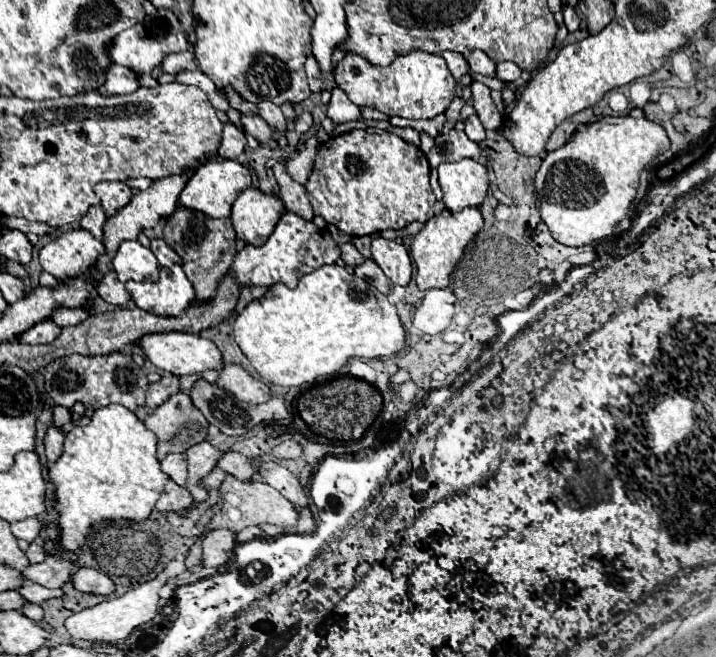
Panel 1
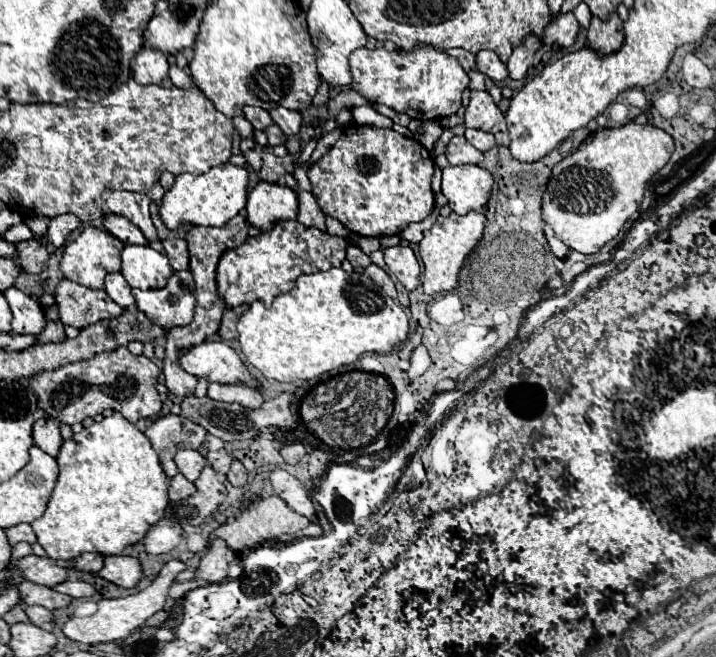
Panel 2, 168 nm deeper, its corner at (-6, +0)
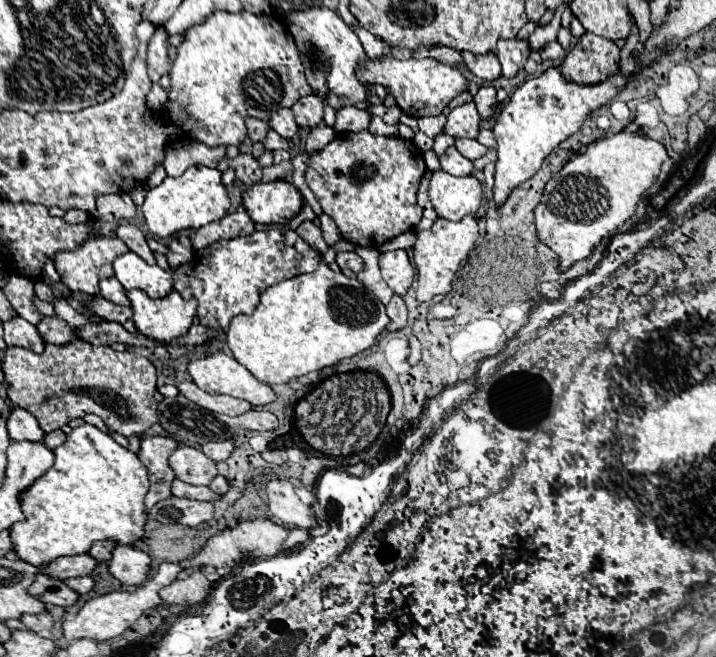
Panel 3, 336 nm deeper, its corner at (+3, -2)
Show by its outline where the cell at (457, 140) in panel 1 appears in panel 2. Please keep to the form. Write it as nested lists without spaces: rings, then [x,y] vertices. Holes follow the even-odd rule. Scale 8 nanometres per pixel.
[[[455,136],[451,138],[447,152],[445,152],[449,164],[459,166],[459,164],[481,164],[483,162],[483,152],[475,150],[463,136]]]

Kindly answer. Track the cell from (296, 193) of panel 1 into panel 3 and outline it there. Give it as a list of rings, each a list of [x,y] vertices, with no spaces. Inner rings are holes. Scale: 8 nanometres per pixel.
[[[304,220],[304,222],[296,228],[296,234],[298,234],[300,238],[304,238],[310,246],[318,248],[320,252],[326,252],[326,250],[328,250],[328,244],[326,244],[324,238],[322,238],[322,230],[320,230],[314,222]]]

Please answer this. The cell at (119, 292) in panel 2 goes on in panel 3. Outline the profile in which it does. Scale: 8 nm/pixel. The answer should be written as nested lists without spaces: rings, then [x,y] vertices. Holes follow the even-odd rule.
[[[104,278],[100,282],[100,294],[108,300],[108,302],[114,302],[114,304],[120,304],[120,306],[128,306],[128,298],[126,298],[126,290],[124,286],[116,280],[116,278]]]

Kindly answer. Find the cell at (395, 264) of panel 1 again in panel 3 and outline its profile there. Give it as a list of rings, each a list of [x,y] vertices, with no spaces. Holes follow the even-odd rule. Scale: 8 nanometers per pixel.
[[[406,250],[384,252],[380,256],[380,270],[386,284],[398,294],[404,296],[414,280],[414,266],[408,260]]]

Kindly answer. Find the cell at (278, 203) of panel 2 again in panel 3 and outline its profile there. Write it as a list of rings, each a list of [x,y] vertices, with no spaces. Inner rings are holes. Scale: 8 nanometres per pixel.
[[[258,182],[242,196],[248,216],[258,224],[286,224],[302,208],[302,196],[290,182]]]

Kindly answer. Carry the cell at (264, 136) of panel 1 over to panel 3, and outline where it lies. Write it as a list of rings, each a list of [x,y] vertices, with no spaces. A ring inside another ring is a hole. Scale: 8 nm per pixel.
[[[268,130],[266,140],[264,140],[264,146],[266,146],[268,150],[280,150],[280,148],[288,150],[288,142],[286,142],[280,134],[276,134],[274,130]]]

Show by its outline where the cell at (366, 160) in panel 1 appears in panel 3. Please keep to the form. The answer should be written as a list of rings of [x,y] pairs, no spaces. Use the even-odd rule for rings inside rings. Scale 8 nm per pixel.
[[[360,130],[338,134],[324,150],[312,154],[306,168],[306,184],[314,192],[320,208],[336,222],[344,240],[358,246],[380,248],[390,238],[418,226],[422,208],[416,204],[416,192],[424,172],[424,156],[412,140],[398,136],[374,136],[368,130]]]

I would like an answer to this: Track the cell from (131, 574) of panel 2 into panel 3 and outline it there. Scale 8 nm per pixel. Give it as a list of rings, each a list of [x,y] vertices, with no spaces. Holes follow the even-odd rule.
[[[116,546],[114,556],[108,564],[108,572],[122,584],[142,584],[150,570],[148,554],[136,550],[134,546]]]

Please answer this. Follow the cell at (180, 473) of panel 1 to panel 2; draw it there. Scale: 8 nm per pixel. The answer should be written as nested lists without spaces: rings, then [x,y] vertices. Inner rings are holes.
[[[179,450],[179,452],[175,454],[175,464],[177,464],[179,472],[181,472],[187,480],[195,482],[195,480],[199,478],[201,470],[203,470],[209,462],[207,462],[207,458],[201,456],[197,450]]]

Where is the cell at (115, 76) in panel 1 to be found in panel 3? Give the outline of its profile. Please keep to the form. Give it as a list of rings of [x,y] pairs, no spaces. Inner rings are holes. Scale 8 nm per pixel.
[[[156,30],[156,34],[148,42],[146,50],[146,68],[152,82],[158,82],[164,74],[170,72],[170,58],[168,58],[168,36],[164,30]]]

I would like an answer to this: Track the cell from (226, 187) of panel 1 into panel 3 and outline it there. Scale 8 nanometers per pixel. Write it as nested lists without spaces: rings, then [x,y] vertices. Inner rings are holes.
[[[190,166],[178,178],[164,178],[160,186],[148,190],[146,200],[142,204],[148,230],[156,238],[168,238],[188,228],[202,228],[226,216],[228,208],[230,208],[230,196],[226,186],[222,184],[222,172],[208,166]]]

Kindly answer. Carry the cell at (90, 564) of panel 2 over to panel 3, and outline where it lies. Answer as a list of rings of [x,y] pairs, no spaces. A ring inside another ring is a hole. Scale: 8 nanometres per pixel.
[[[104,540],[104,542],[94,542],[92,544],[92,548],[90,548],[90,556],[94,556],[94,560],[98,560],[100,564],[106,564],[108,560],[110,560],[110,556],[112,556],[112,550],[114,550],[114,542],[110,542],[110,540]]]

